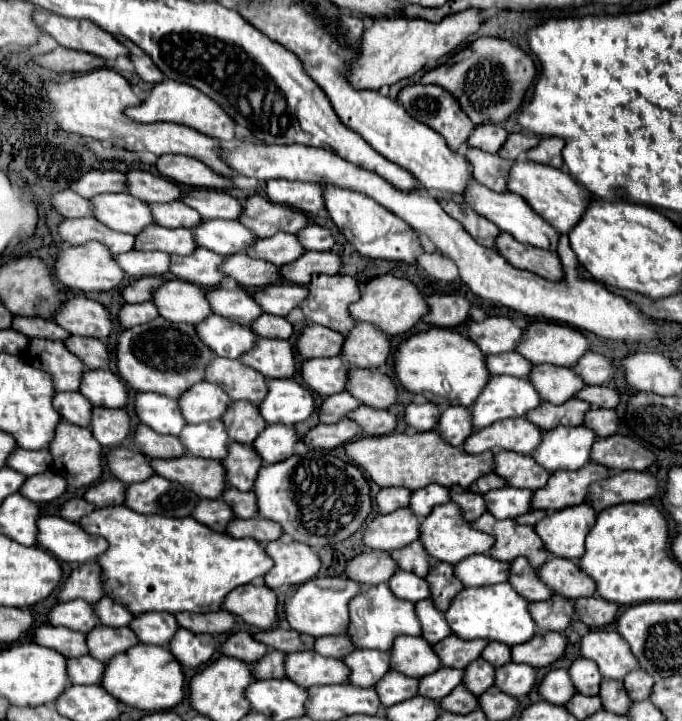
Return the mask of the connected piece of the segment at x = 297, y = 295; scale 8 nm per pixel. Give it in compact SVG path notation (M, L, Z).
M276 283L262 287L252 293L252 299L260 305L264 313L270 315L280 315L286 317L294 307L300 305L300 301L306 297L308 289L302 285L286 285L286 283Z

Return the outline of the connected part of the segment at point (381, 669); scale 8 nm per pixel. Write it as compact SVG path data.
M360 649L354 653L348 653L344 659L346 667L350 669L348 681L358 687L372 687L382 679L384 673L390 671L390 657L388 651L370 651L370 649Z

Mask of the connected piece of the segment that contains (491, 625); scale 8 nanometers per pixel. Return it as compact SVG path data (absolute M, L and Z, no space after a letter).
M510 583L462 589L452 599L444 617L446 617L452 633L462 639L480 637L480 639L498 641L504 645L518 645L518 643L528 641L530 637L534 637L534 633L538 633L538 627L534 625L534 619L528 613L528 601L524 597L518 597L518 593L514 593L514 589L510 589Z

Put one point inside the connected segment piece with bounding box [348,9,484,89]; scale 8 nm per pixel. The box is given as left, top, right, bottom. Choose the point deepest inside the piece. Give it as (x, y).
(394, 48)

